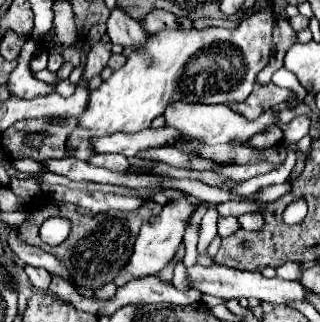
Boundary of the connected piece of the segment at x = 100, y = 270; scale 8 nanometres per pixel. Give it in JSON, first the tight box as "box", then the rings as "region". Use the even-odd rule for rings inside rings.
{"box":[18,201,156,289],"region":[[[146,201],[140,209],[136,211],[116,211],[116,213],[100,213],[94,219],[78,215],[76,207],[72,203],[50,203],[48,207],[32,207],[32,215],[26,223],[20,225],[18,235],[20,239],[24,239],[26,243],[38,245],[44,251],[52,253],[54,257],[58,257],[72,279],[72,285],[76,287],[84,287],[84,289],[98,289],[106,283],[112,281],[112,275],[116,275],[116,271],[120,271],[120,267],[124,267],[124,263],[128,261],[128,255],[132,253],[132,243],[140,231],[140,219],[142,217],[152,217],[152,209],[156,209],[154,201]],[[50,217],[64,217],[72,223],[70,235],[66,237],[64,243],[50,247],[46,243],[42,243],[38,229],[40,225],[50,219]]]}

